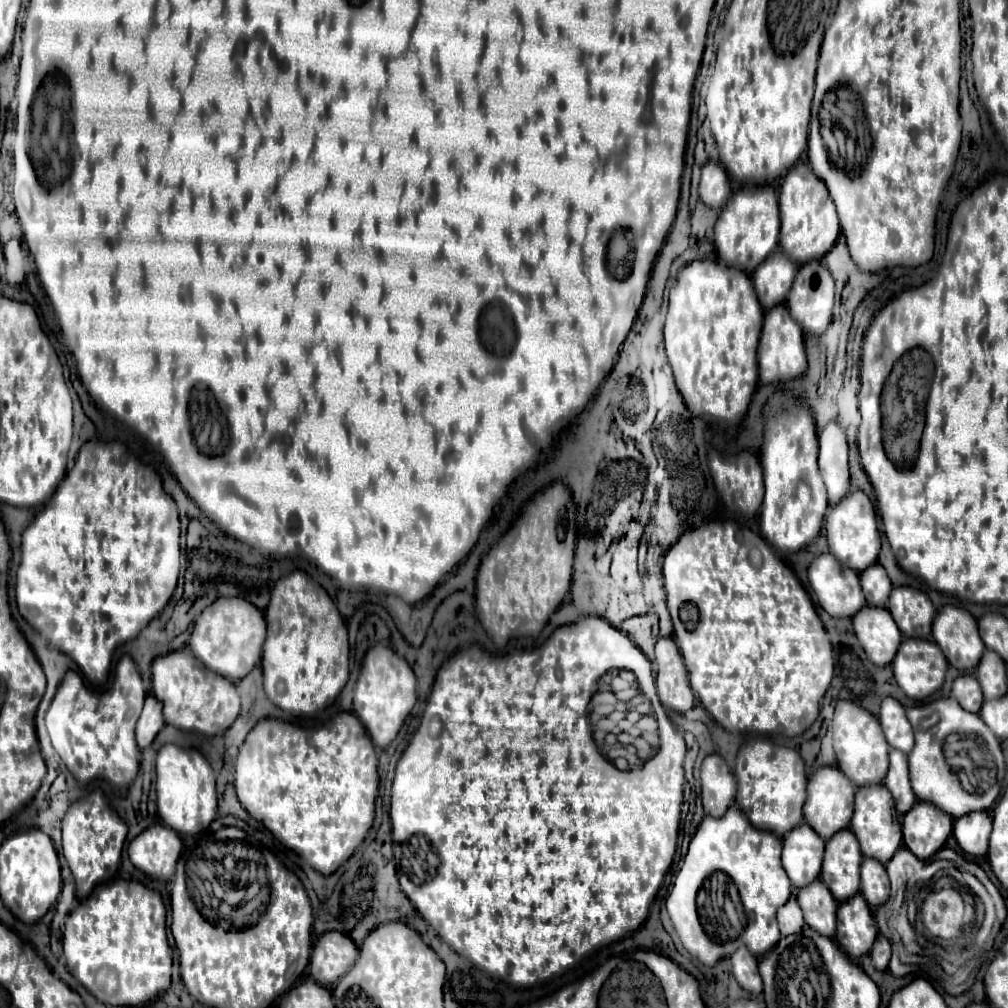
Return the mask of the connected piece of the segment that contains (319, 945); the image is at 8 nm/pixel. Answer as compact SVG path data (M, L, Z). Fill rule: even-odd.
M329 931L313 947L309 973L319 985L333 987L353 967L357 955L357 945L347 935Z

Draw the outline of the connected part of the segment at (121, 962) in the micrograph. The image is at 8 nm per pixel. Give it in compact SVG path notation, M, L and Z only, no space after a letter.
M117 879L105 883L67 917L63 929L63 955L69 973L99 1003L111 1007L145 1007L145 1003L169 991L171 985L171 949L165 933L165 905L161 895L139 881Z

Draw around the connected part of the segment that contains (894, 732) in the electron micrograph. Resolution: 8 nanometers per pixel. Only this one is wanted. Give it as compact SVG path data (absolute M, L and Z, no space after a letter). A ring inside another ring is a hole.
M893 697L883 699L881 713L879 713L879 723L881 723L881 729L885 733L887 743L893 749L899 749L905 755L909 755L909 751L913 747L915 731L913 731L911 723L905 717L903 705L899 701L895 701Z

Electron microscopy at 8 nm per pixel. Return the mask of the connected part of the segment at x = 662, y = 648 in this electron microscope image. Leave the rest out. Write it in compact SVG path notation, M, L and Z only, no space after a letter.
M663 637L655 645L655 657L657 657L657 693L663 703L663 707L673 709L677 713L685 713L695 705L693 691L687 683L687 669L683 667L683 657L679 655L679 649L671 637Z

